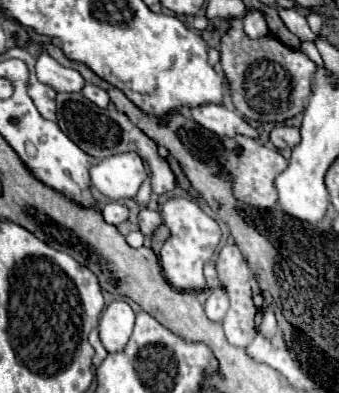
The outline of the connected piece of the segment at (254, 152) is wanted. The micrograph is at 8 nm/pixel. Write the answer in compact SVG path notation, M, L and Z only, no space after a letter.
M235 136L235 138L223 140L221 156L225 162L225 172L231 174L231 178L233 178L233 190L235 190L237 200L247 202L257 208L275 208L277 206L275 178L287 168L287 160L277 150L265 148L259 140L253 140L247 136Z

